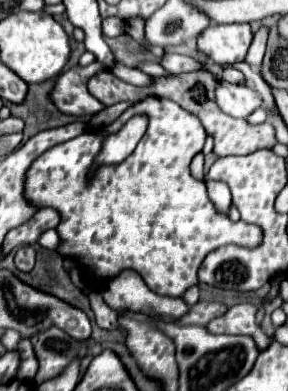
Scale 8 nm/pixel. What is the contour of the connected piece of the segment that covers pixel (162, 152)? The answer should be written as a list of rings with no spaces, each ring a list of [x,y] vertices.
[[[146,97],[138,105],[124,111],[114,123],[106,125],[104,131],[108,133],[118,131],[134,115],[146,115],[148,129],[140,139],[138,147],[134,149],[134,153],[126,161],[118,165],[100,167],[96,175],[88,179],[88,167],[92,165],[92,159],[100,151],[102,137],[98,137],[98,133],[94,131],[86,131],[80,137],[60,143],[58,147],[52,147],[40,159],[34,161],[34,165],[28,169],[26,175],[24,195],[36,207],[54,207],[60,213],[62,223],[58,225],[56,231],[62,243],[58,251],[62,255],[76,259],[88,283],[102,287],[108,277],[118,275],[122,269],[134,269],[142,275],[142,279],[154,293],[182,297],[182,293],[190,285],[198,283],[196,281],[198,267],[210,251],[228,243],[240,247],[258,247],[258,243],[262,243],[262,229],[242,219],[232,221],[228,215],[222,215],[214,207],[214,203],[210,203],[204,181],[198,181],[190,175],[188,165],[192,157],[202,151],[206,139],[206,131],[196,115],[190,115],[190,111],[178,107],[178,103],[170,99]]]

